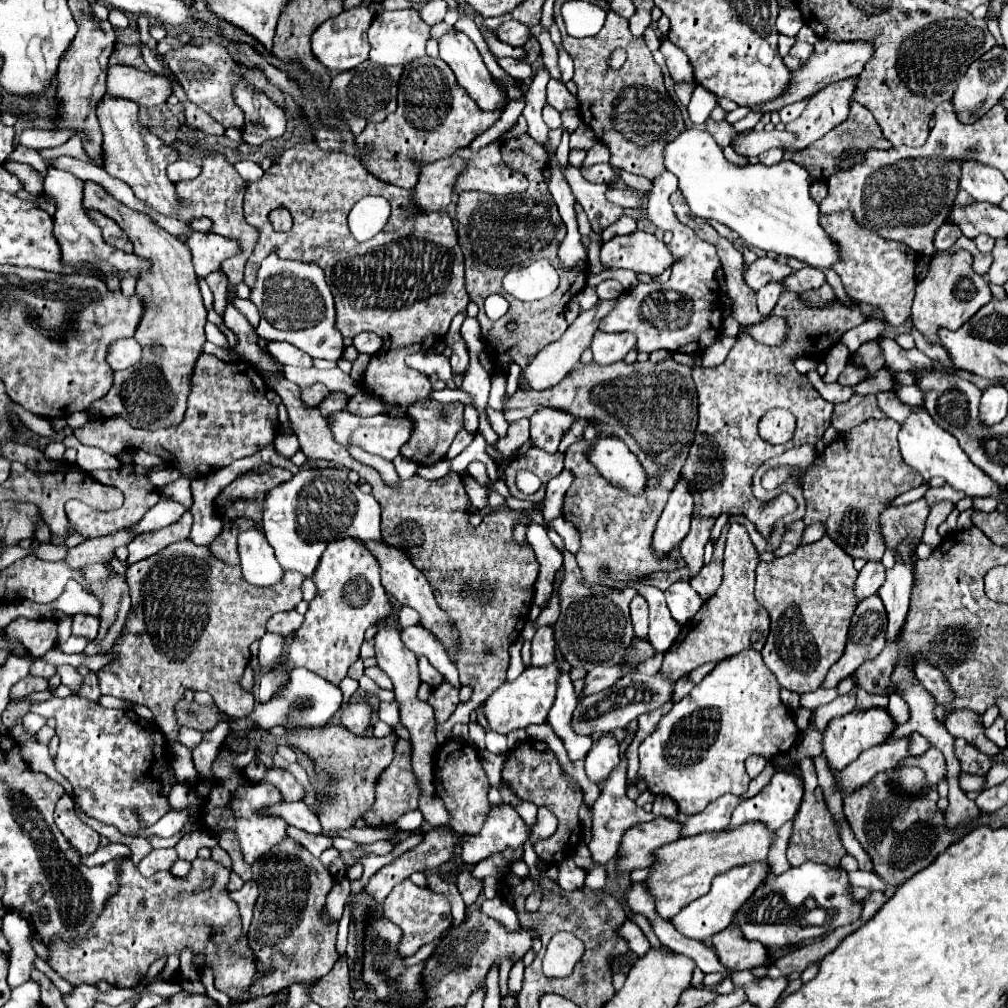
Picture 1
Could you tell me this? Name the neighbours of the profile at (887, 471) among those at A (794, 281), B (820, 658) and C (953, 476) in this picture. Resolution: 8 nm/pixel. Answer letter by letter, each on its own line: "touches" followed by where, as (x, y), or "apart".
A: apart
B: touches (839, 546)
C: touches (904, 459)

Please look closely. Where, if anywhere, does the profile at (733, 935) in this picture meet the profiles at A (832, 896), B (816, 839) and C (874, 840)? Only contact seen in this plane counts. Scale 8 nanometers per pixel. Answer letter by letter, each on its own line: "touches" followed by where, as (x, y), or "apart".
A: touches (746, 938)
B: apart
C: apart

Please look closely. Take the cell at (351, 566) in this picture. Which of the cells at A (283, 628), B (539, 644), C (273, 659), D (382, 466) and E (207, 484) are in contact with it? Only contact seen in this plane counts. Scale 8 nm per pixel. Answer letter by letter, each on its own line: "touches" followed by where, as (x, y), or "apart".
A: touches (300, 625)
B: apart
C: touches (278, 665)
D: apart
E: apart

